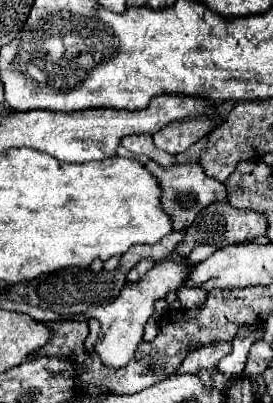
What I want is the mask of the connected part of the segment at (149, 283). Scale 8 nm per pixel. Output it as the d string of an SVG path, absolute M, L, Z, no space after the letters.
M167 258L155 264L137 284L125 284L119 298L115 298L111 304L93 306L87 310L87 316L95 316L101 322L101 334L95 344L95 352L105 366L123 368L135 358L135 350L143 340L143 326L149 320L149 316L155 312L153 302L157 298L165 298L169 290L177 290L185 282L187 274L189 274L189 266L185 262L175 262Z

